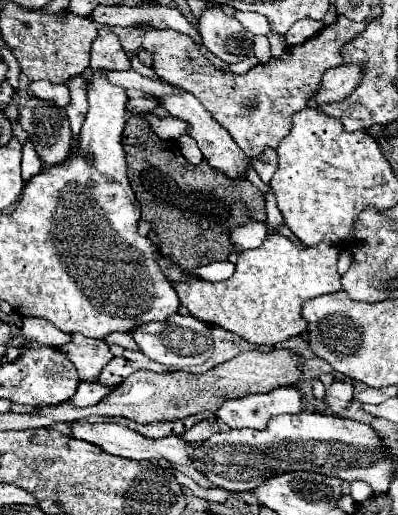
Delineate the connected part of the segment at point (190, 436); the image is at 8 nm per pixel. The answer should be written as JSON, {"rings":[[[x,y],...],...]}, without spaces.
{"rings":[[[199,421],[197,425],[193,425],[191,429],[187,429],[181,439],[185,439],[187,443],[195,445],[195,443],[203,443],[205,439],[209,439],[213,433],[217,433],[221,427],[217,421]]]}

